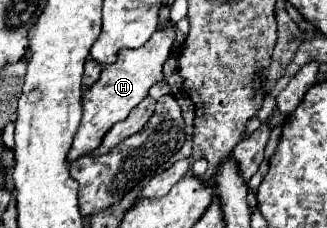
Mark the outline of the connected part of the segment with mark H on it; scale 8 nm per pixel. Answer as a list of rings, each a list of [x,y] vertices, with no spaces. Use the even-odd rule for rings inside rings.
[[[170,22],[164,30],[156,30],[152,34],[152,38],[136,48],[136,50],[120,50],[118,52],[118,60],[110,66],[106,66],[102,70],[102,76],[96,84],[92,84],[90,88],[86,88],[84,92],[84,114],[82,114],[82,122],[80,122],[80,128],[74,136],[74,144],[68,152],[68,158],[70,162],[78,160],[80,156],[96,150],[102,142],[102,138],[106,136],[106,132],[120,120],[124,120],[132,108],[136,108],[146,96],[148,96],[148,90],[156,84],[156,82],[162,82],[164,76],[162,76],[162,66],[166,62],[166,58],[170,56],[170,46],[174,42],[174,24]]]

